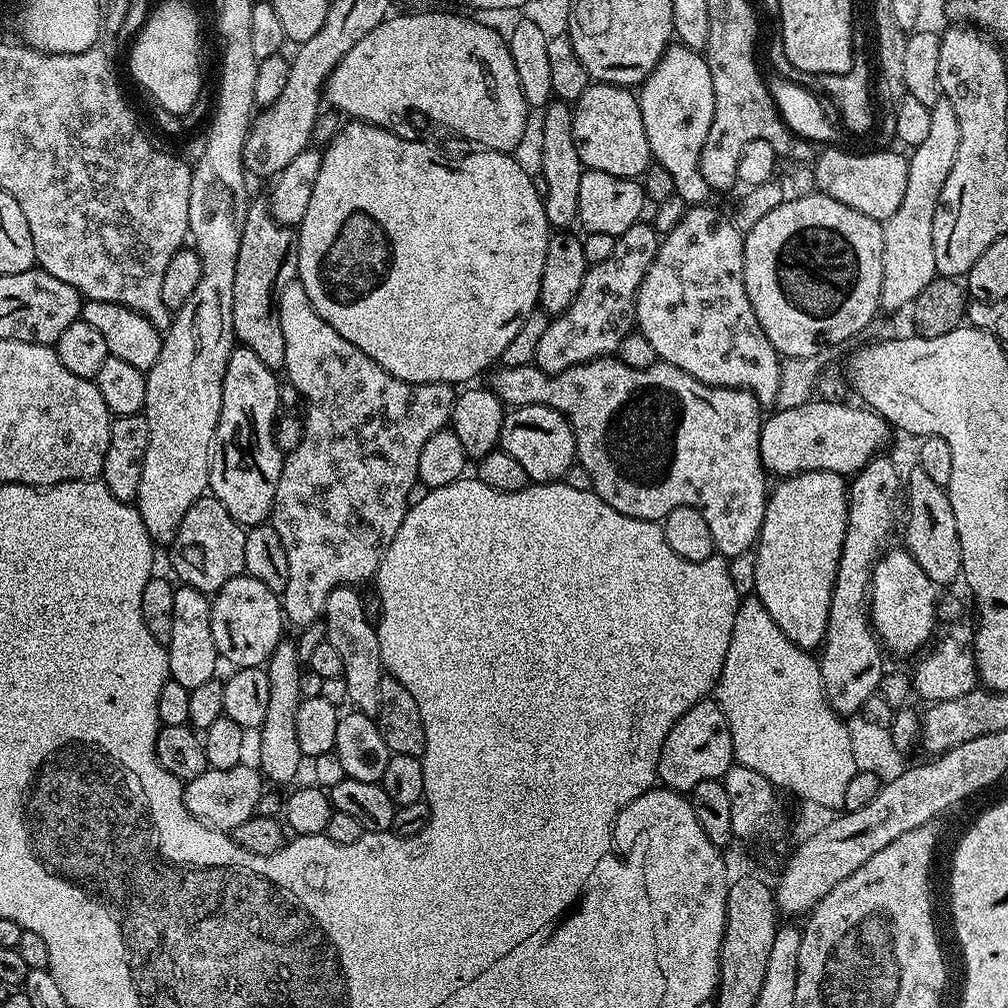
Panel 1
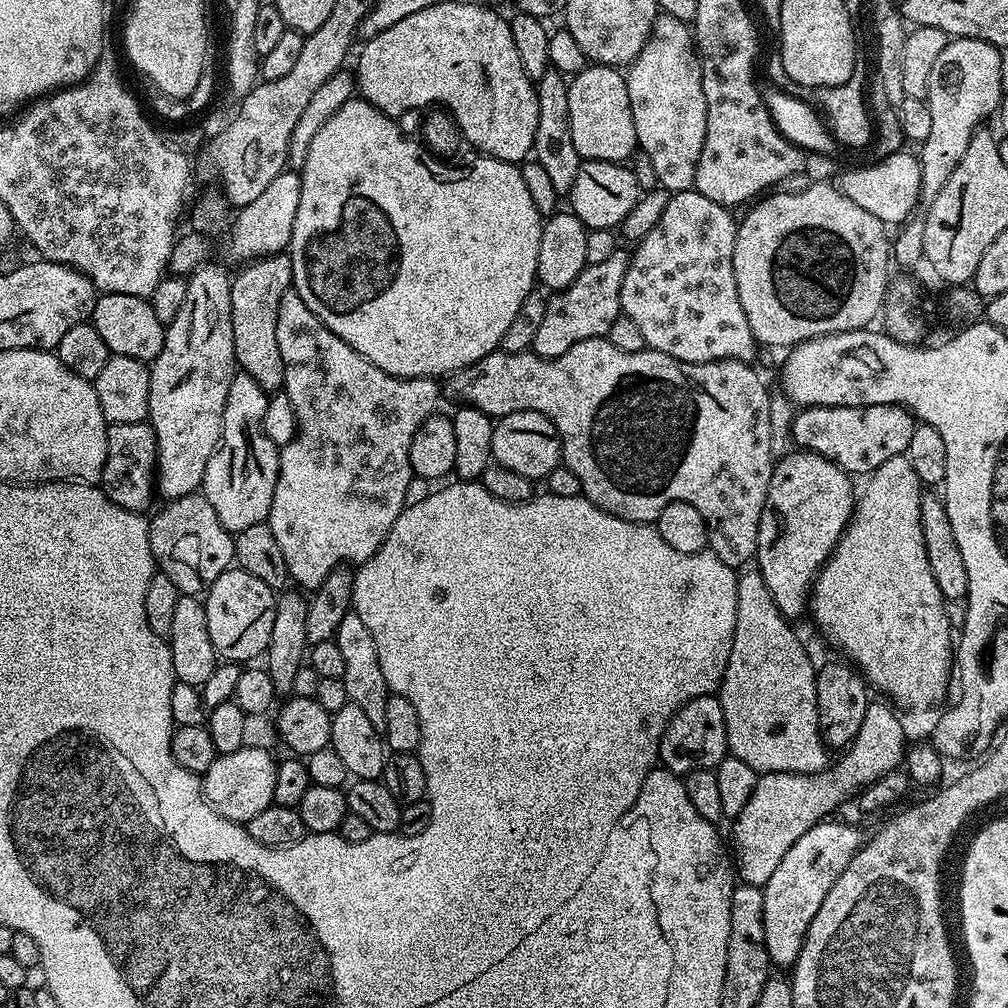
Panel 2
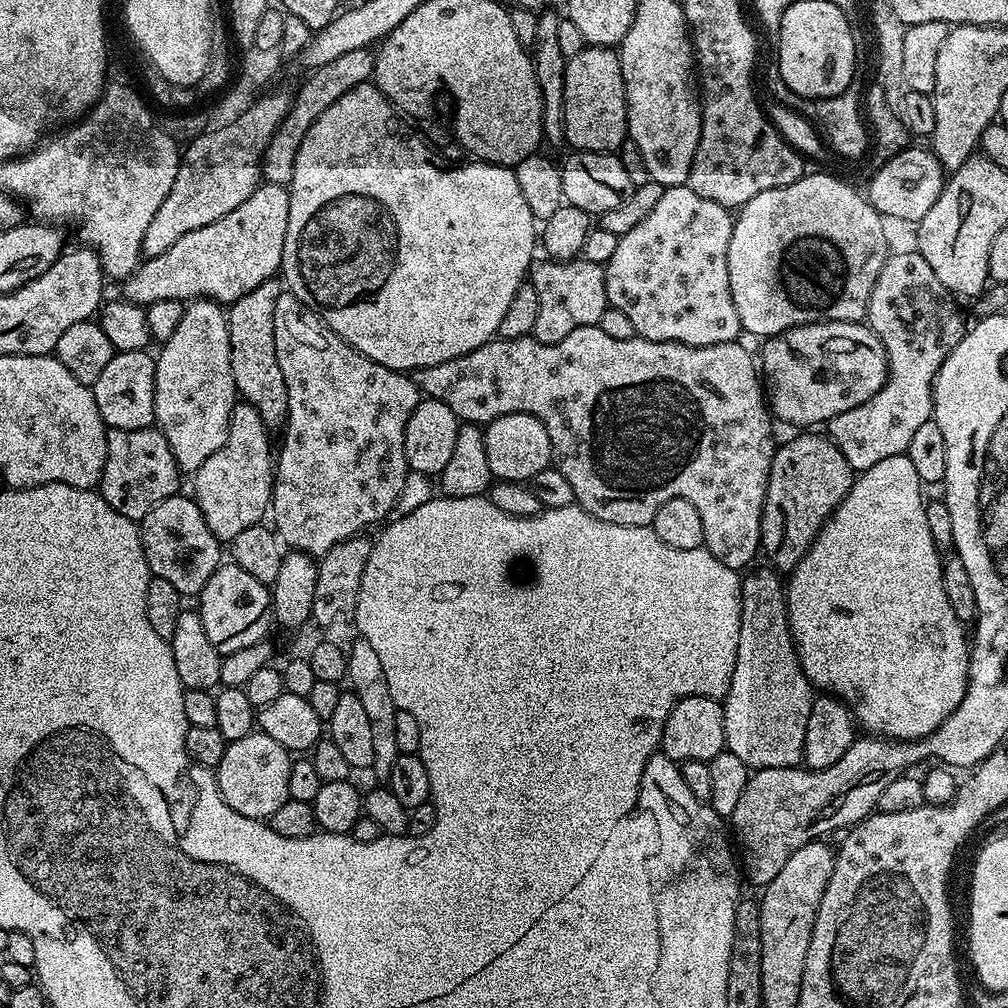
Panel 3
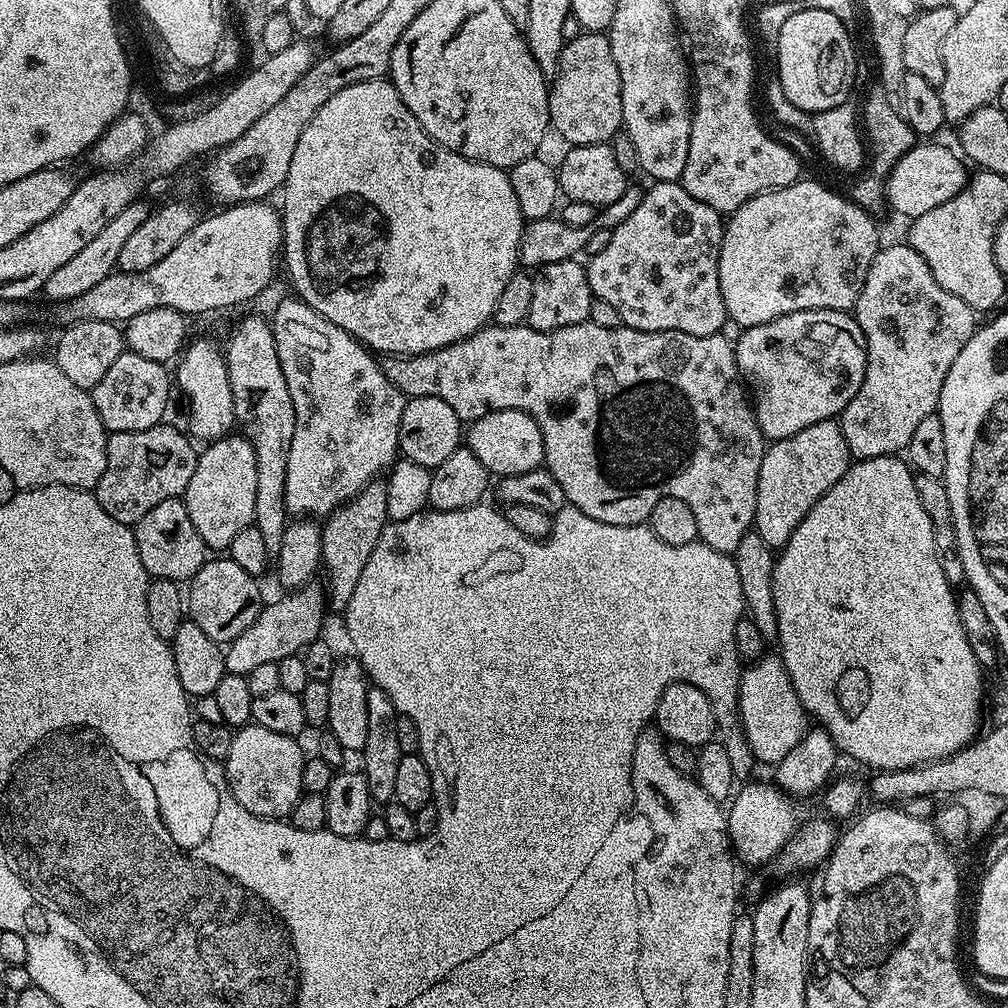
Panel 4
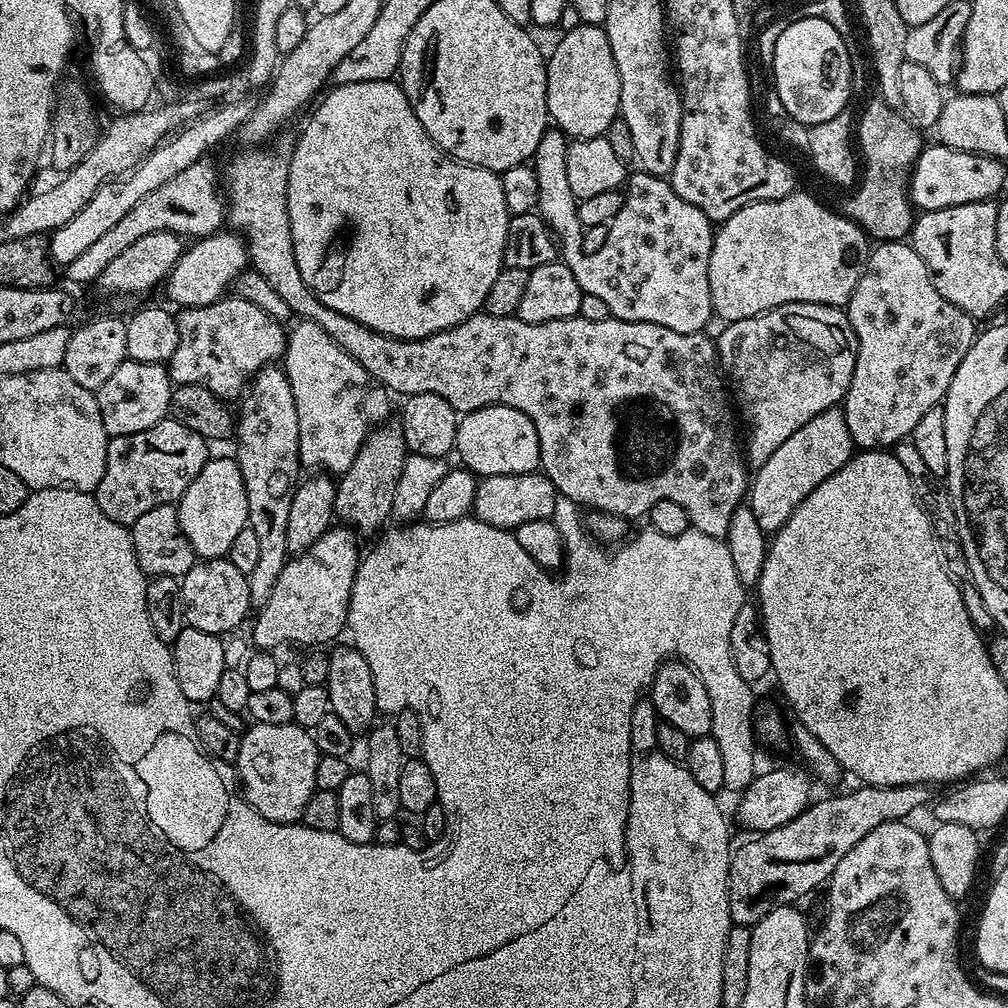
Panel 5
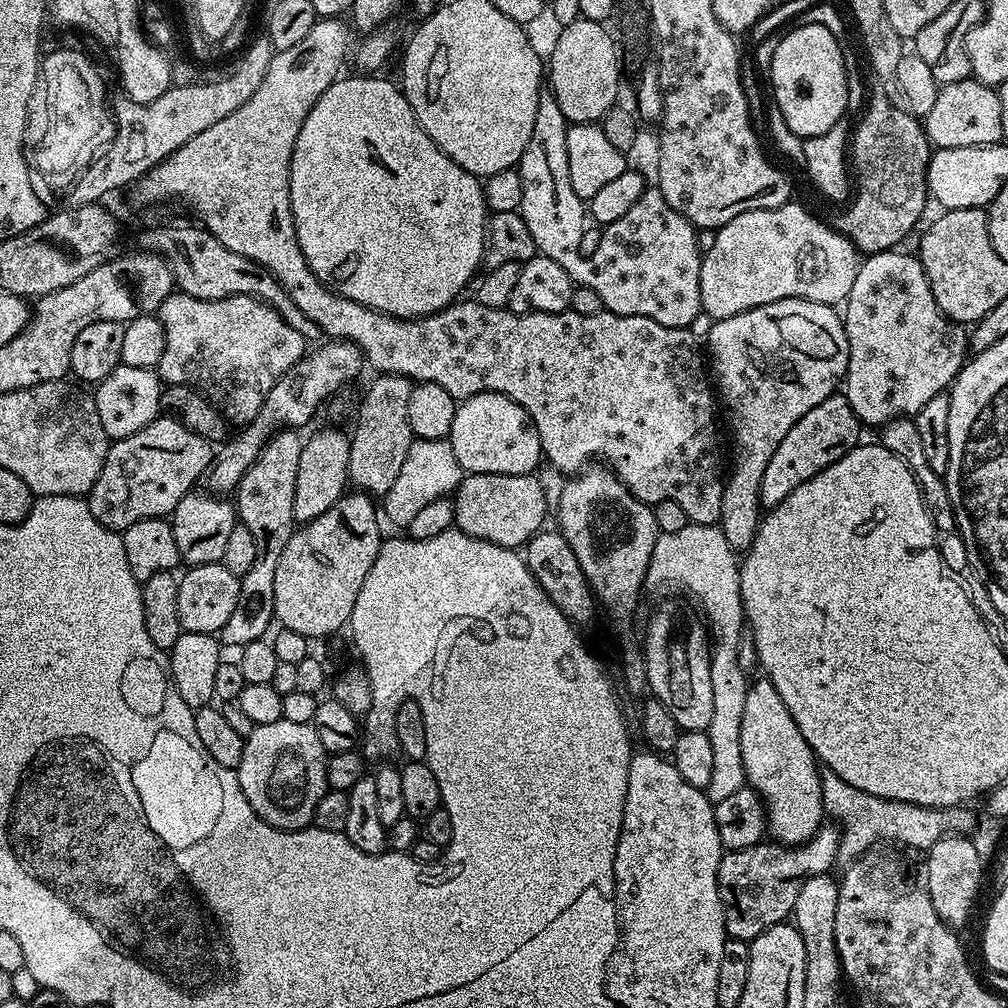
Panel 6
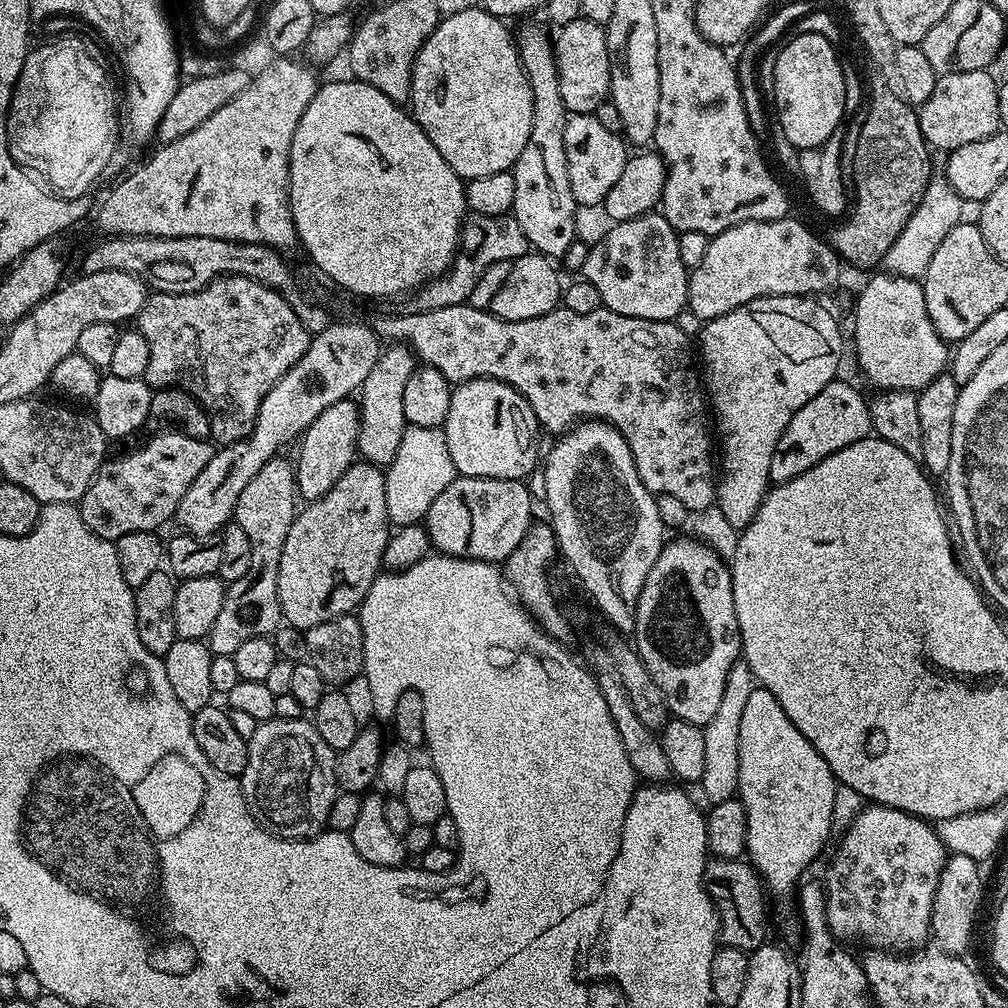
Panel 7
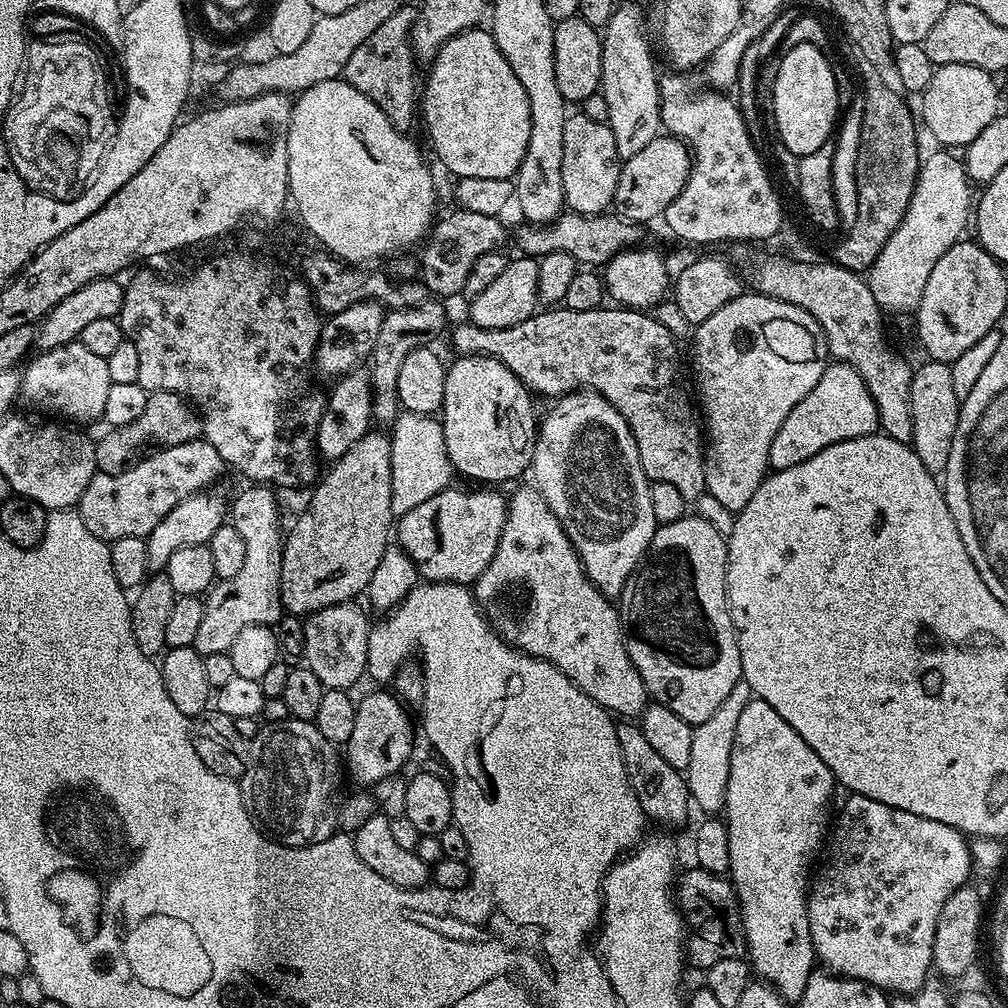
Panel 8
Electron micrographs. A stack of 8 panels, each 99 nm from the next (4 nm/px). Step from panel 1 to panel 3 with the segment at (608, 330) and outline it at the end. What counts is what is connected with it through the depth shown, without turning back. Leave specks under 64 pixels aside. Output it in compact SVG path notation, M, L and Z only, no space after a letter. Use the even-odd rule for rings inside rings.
M583 258L564 261L537 259L530 269L530 282L538 290L538 318L532 335L543 344L562 342L566 334L582 326L599 325L602 314L610 306L606 298L604 265Z

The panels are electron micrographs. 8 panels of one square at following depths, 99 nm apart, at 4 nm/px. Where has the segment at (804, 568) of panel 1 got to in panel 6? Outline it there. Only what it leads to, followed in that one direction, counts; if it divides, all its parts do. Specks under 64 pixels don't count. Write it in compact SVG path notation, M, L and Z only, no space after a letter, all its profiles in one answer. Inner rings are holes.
M833 394L814 410L802 414L794 426L790 426L790 434L782 438L782 443L778 445L778 450L774 450L774 458L770 458L770 463L766 465L766 474L762 474L762 490L760 491L760 503L765 509L770 510L786 498L802 482L814 478L826 466L838 462L838 458L845 456L850 449L861 443L862 425L860 419L854 414L850 402L843 394Z

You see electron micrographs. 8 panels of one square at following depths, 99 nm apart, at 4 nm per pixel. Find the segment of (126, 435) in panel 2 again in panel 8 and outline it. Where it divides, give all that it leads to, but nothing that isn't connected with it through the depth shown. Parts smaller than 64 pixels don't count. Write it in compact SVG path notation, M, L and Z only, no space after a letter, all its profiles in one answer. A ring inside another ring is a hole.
M201 438L194 442L182 442L182 446L162 448L153 452L151 456L145 456L124 472L118 474L97 472L94 478L90 478L90 486L86 486L82 494L78 511L82 522L86 522L86 530L90 530L90 534L94 534L94 538L99 540L111 542L127 536L146 538L150 530L154 530L154 526L158 526L158 522L162 522L162 518L166 518L166 514L170 514L170 510L178 506L178 502L190 498L196 492L211 489L215 485L212 483L223 472L226 472L224 460L218 454L218 450L214 450L214 446L210 446L207 440Z

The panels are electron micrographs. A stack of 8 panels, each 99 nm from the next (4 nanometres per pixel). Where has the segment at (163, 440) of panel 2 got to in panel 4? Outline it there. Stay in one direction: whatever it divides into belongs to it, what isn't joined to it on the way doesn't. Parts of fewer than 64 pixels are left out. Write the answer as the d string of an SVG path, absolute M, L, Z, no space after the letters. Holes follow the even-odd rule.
M193 339L185 347L175 361L174 384L180 387L184 400L188 403L187 431L197 441L211 442L227 436L233 431L232 423L238 420L234 410L234 402L230 394L230 378L228 377L228 361L225 353L208 340Z

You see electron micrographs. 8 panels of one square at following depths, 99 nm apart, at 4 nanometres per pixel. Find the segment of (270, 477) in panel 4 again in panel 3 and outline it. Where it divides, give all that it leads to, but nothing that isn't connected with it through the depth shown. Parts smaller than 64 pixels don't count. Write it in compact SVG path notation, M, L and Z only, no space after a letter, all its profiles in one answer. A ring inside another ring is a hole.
M275 279L262 282L258 290L250 290L227 309L230 330L230 366L234 374L236 391L247 403L253 404L269 429L276 430L287 421L288 395L286 378L278 367L278 354L274 350L274 306L282 288Z

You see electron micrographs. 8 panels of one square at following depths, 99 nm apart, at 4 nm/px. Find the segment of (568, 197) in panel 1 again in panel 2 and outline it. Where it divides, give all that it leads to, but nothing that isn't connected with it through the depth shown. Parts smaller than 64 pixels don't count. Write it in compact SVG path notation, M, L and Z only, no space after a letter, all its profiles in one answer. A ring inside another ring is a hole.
M549 66L546 74L535 81L538 98L538 130L534 130L532 152L534 160L541 164L551 179L557 197L567 197L574 186L574 177L578 174L581 158L574 150L574 138L570 138L570 98L568 97L568 80L562 73Z

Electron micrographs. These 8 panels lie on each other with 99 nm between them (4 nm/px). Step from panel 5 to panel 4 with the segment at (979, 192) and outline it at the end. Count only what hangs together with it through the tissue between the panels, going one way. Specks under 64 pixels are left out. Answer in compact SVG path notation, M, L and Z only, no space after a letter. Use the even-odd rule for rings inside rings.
M918 142L910 151L902 154L902 158L887 178L887 203L890 208L892 204L893 210L900 216L915 218L926 214L926 210L934 210L934 206L950 202L954 194L958 194L968 185L970 172L964 169L965 161L955 151L952 153L950 149L932 143L936 142Z

